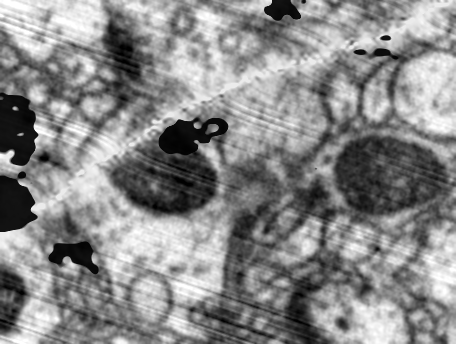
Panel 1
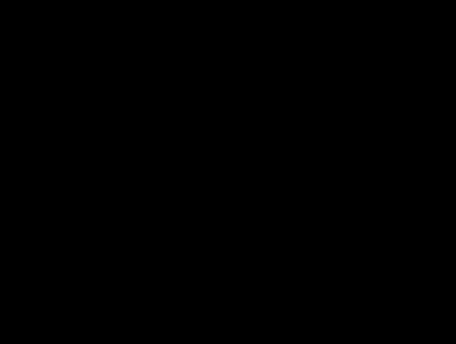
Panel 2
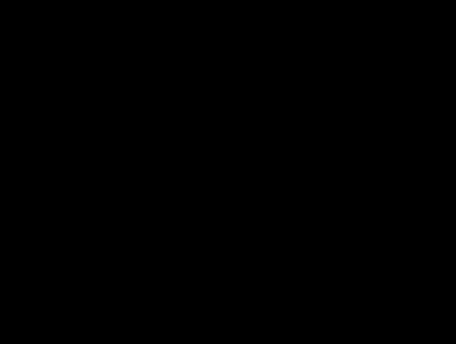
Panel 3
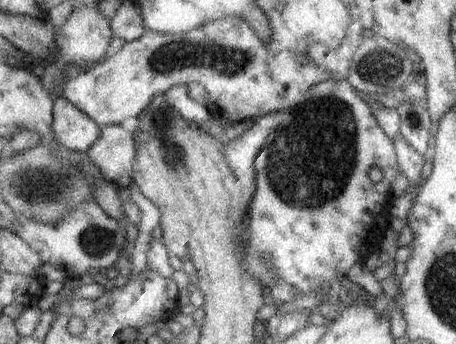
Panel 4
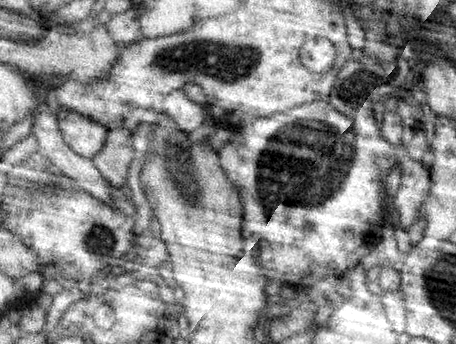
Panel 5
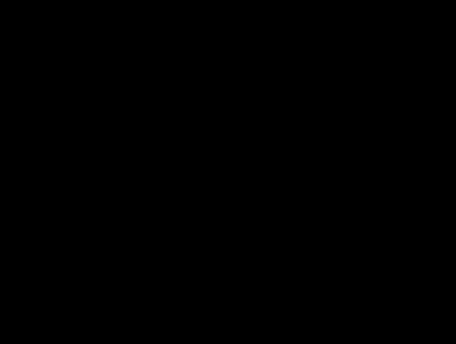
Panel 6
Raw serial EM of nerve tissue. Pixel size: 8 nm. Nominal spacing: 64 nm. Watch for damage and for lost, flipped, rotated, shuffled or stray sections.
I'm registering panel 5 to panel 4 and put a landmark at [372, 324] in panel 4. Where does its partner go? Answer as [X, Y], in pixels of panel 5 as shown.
[371, 323]

